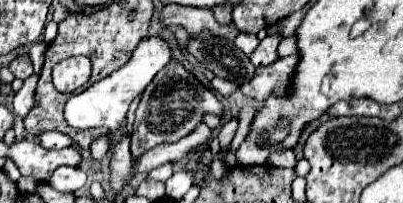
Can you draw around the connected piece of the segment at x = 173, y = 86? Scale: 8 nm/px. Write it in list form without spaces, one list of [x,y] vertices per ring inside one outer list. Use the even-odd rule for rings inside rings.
[[[172,60],[166,64],[158,76],[146,86],[140,98],[140,108],[136,108],[136,120],[134,120],[134,132],[132,132],[132,156],[138,158],[142,152],[156,144],[166,144],[166,142],[176,142],[184,136],[188,136],[196,126],[204,122],[206,114],[214,114],[218,118],[224,116],[224,108],[220,100],[202,86],[194,74],[190,74],[178,60]]]

